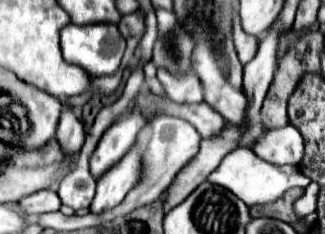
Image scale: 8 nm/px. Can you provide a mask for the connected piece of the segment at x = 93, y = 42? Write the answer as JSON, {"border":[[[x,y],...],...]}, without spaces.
{"border":[[[72,24],[72,26],[66,26],[66,30],[62,30],[60,46],[66,62],[82,66],[92,78],[98,78],[98,76],[112,76],[118,72],[126,50],[126,40],[120,34],[118,26],[74,26]]]}

